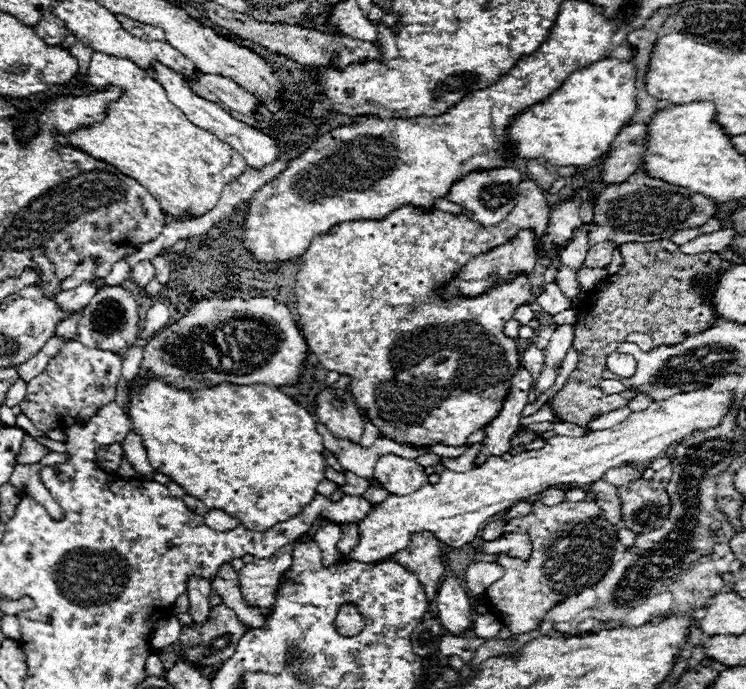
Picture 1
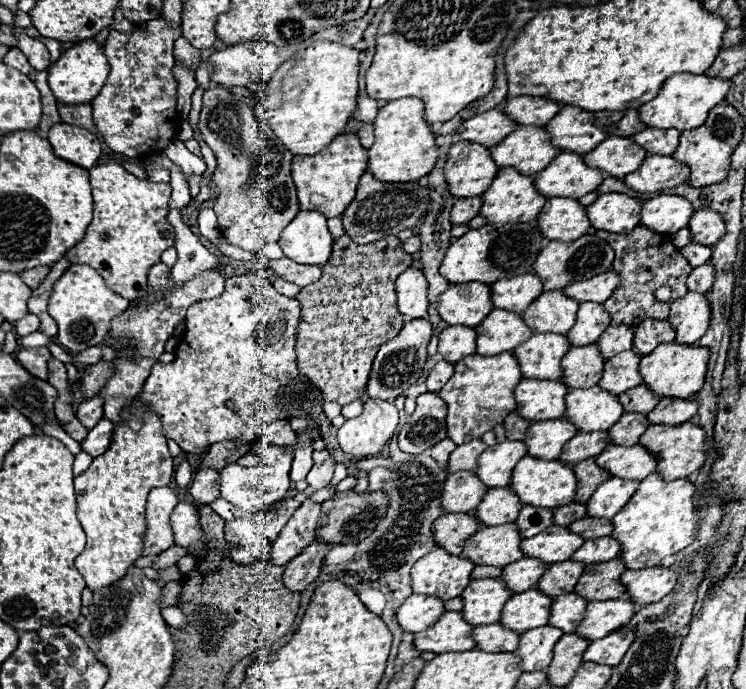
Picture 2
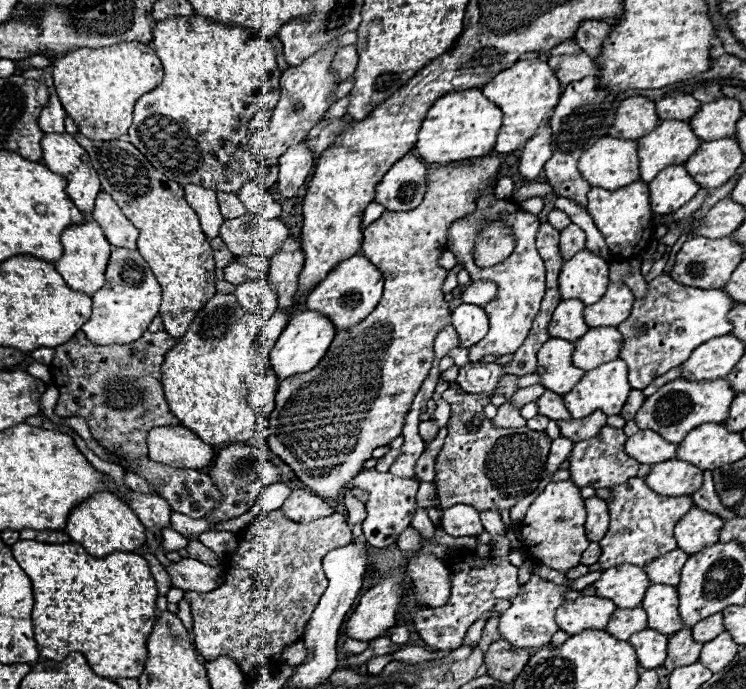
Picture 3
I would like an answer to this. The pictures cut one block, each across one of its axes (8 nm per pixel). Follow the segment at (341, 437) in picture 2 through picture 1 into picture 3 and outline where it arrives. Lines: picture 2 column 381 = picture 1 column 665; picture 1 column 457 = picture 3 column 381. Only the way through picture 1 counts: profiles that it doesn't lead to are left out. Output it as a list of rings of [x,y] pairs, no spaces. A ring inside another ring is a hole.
[[[362,470],[354,478],[354,486],[368,492],[368,516],[362,522],[364,526],[364,538],[370,546],[386,548],[396,542],[396,538],[410,526],[414,512],[416,512],[416,492],[418,492],[418,480],[412,478],[398,478],[390,472],[378,472],[378,470]]]

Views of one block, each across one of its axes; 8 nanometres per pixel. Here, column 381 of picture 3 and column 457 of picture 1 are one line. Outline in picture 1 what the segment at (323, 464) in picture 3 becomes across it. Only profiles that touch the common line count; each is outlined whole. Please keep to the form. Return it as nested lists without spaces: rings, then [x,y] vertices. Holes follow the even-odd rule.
[[[526,180],[518,188],[516,208],[500,224],[496,224],[492,228],[482,228],[480,224],[472,222],[464,214],[462,216],[452,216],[452,214],[446,214],[446,212],[440,212],[440,210],[434,210],[432,214],[426,214],[426,212],[416,210],[412,206],[402,206],[402,208],[394,210],[392,214],[388,214],[384,220],[342,222],[332,232],[320,234],[312,240],[312,244],[308,246],[308,252],[300,260],[300,270],[296,274],[296,308],[298,308],[298,314],[300,314],[300,324],[302,324],[304,336],[308,340],[310,352],[316,356],[316,360],[322,368],[334,370],[334,372],[344,374],[344,376],[350,376],[350,390],[352,390],[354,402],[358,404],[358,408],[364,410],[368,422],[378,426],[380,436],[390,438],[396,444],[410,444],[410,446],[416,446],[416,448],[426,448],[426,446],[434,446],[434,444],[464,446],[466,440],[470,438],[470,434],[474,434],[476,430],[482,430],[486,424],[490,424],[500,414],[502,404],[504,404],[506,396],[510,394],[512,378],[514,378],[514,374],[520,366],[520,356],[518,356],[516,342],[504,334],[504,324],[514,318],[514,310],[518,306],[532,302],[530,276],[522,274],[512,284],[496,286],[496,288],[492,288],[492,292],[488,292],[484,296],[478,296],[478,298],[448,300],[444,304],[438,296],[434,296],[434,288],[438,288],[442,282],[450,280],[470,258],[474,258],[482,252],[488,252],[488,250],[492,250],[494,246],[498,246],[506,240],[512,240],[518,230],[532,228],[536,234],[542,234],[546,224],[548,224],[548,202],[544,200],[540,186],[532,180]]]

